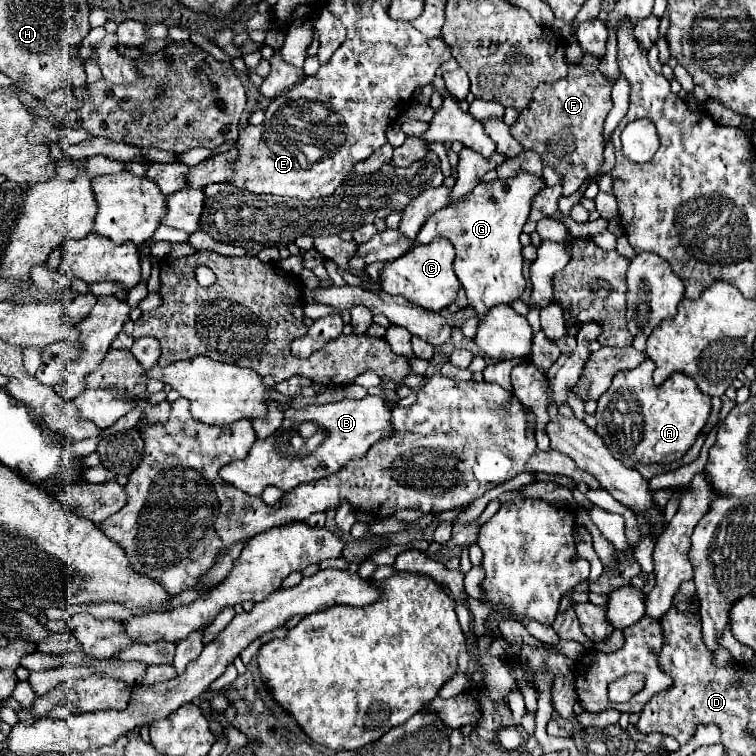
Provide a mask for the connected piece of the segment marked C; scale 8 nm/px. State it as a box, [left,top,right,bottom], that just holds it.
[381,238,459,312]

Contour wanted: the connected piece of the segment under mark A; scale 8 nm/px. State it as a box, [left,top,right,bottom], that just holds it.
[595,360,711,466]

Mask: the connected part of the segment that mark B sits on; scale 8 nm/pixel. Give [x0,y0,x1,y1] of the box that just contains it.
[219,396,393,496]

